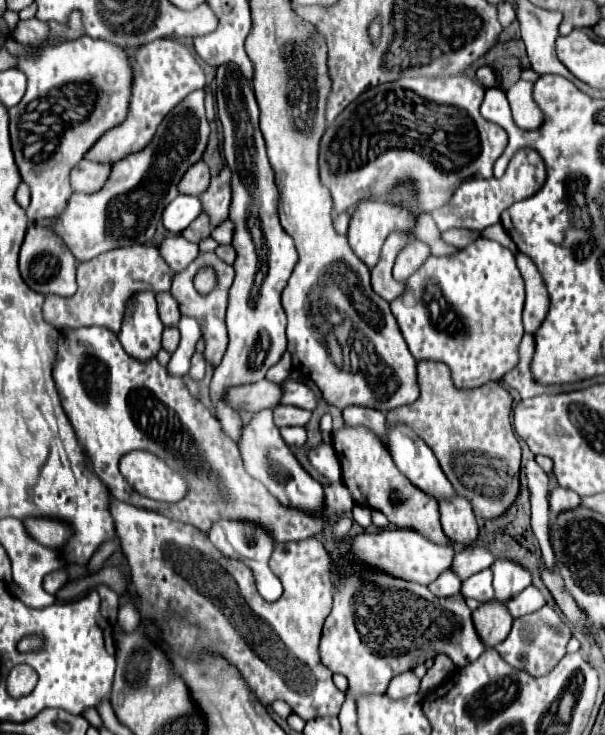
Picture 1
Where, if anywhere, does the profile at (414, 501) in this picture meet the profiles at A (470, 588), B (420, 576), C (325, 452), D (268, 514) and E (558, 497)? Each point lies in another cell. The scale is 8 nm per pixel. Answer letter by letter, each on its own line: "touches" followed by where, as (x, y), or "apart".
A: apart
B: touches (420, 534)
C: touches (338, 460)
D: touches (348, 491)
E: apart

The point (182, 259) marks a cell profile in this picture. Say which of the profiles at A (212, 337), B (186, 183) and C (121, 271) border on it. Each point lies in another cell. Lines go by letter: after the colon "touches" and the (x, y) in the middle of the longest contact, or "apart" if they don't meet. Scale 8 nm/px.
A: touches (188, 265)
B: apart
C: touches (164, 259)

